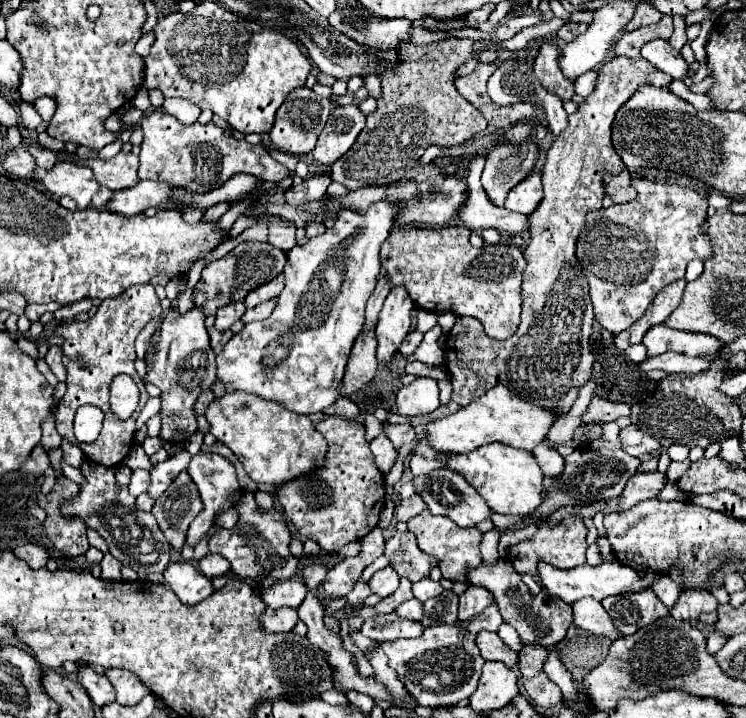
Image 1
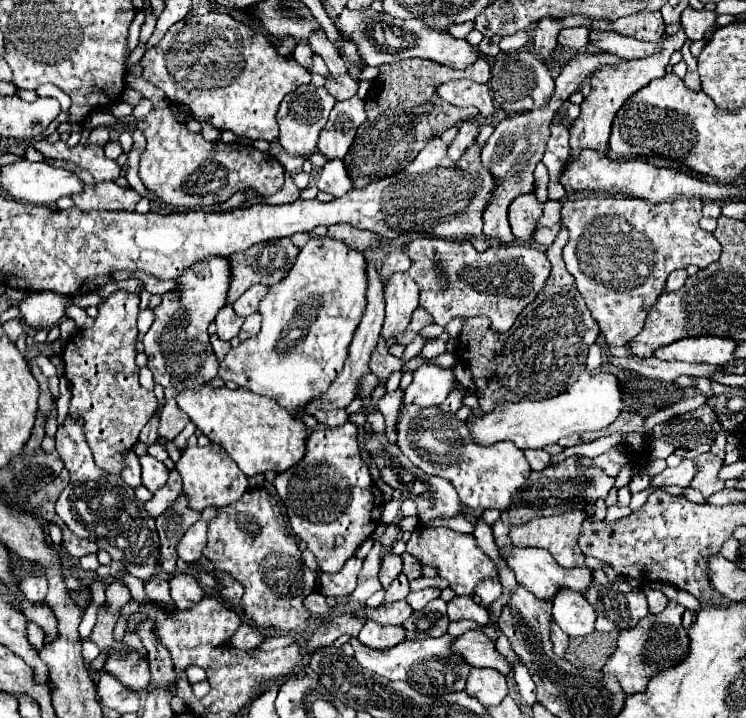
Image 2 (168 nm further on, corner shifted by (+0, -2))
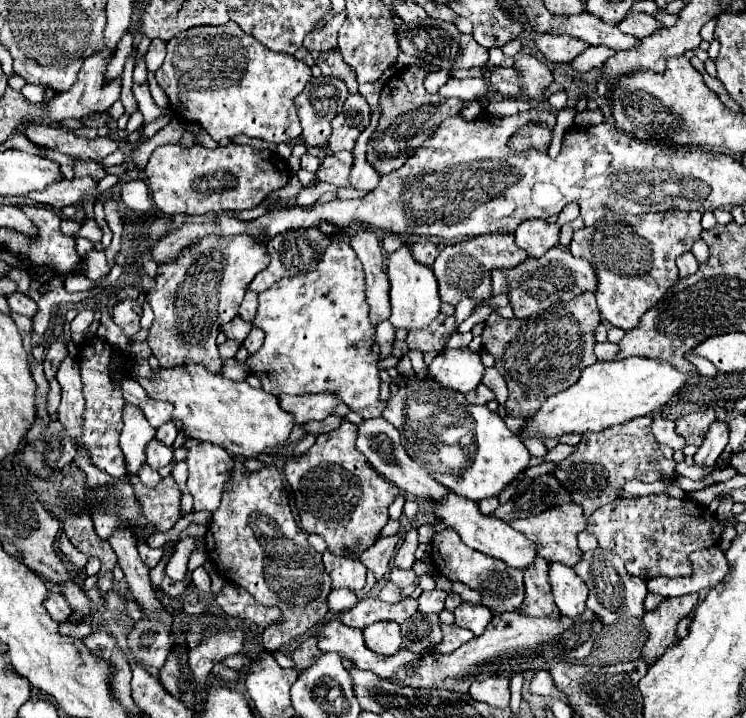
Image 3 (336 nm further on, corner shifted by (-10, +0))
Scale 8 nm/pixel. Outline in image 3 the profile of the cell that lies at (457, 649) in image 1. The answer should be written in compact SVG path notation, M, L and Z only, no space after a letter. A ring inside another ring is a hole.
M336 618L326 622L314 636L318 638L318 648L322 652L336 652L340 654L340 658L352 660L356 668L370 670L382 678L392 676L394 670L398 670L398 666L410 668L410 664L418 660L418 656L422 656L422 654L414 654L406 650L400 650L394 656L378 656L366 648L362 640L362 630L346 628Z

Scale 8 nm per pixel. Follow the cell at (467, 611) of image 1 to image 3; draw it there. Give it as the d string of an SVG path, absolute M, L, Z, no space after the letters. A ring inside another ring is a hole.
M462 602L454 610L454 624L460 628L468 628L474 636L480 636L490 620L492 620L492 612L482 604Z

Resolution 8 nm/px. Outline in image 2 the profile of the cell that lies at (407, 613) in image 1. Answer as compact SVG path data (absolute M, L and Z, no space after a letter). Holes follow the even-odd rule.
M400 600L400 602L392 602L392 604L384 604L384 606L378 606L378 608L358 608L356 614L358 616L366 616L368 620L374 620L374 622L380 622L380 624L404 624L410 614L414 610L410 608L410 604L406 600Z

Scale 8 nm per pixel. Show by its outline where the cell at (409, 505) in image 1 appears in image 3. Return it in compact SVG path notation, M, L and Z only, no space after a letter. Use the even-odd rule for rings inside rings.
M398 536L380 538L380 540L376 540L366 552L353 556L353 559L360 560L368 570L374 572L376 580L380 580L380 578L388 572L388 568L390 568L392 554L394 554L394 548L396 548L398 540L400 540Z

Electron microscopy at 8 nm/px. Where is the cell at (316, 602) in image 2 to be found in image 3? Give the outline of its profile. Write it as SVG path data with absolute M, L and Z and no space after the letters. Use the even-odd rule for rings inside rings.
M332 590L328 596L328 606L332 612L344 612L358 604L358 596L352 590Z

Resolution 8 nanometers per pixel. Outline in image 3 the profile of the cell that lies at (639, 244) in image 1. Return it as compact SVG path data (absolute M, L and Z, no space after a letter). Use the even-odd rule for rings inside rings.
M680 210L642 216L618 216L616 212L608 212L602 224L574 232L570 252L590 260L598 270L596 300L598 312L606 324L630 330L638 324L642 312L666 294L670 284L678 280L676 258L688 252L700 238L700 218L700 212Z

